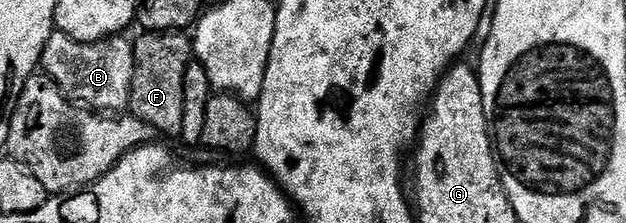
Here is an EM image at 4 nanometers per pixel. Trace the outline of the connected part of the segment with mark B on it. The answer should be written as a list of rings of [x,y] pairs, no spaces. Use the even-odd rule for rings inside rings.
[[[55,31],[47,39],[47,47],[43,47],[40,68],[70,101],[82,107],[106,115],[128,110],[131,83],[135,75],[135,55],[133,41],[127,38],[128,36],[118,35],[83,43],[71,39],[66,33]]]

